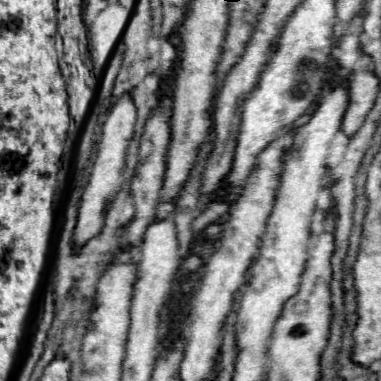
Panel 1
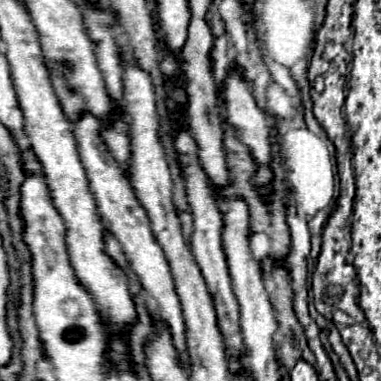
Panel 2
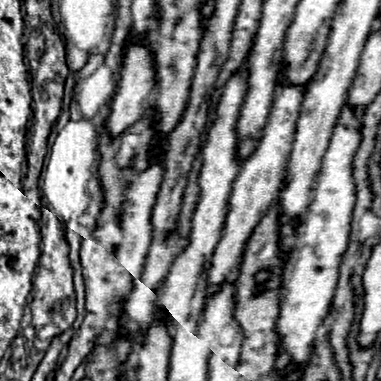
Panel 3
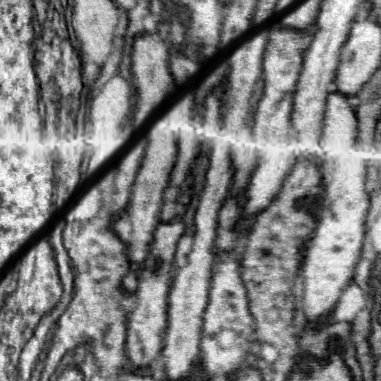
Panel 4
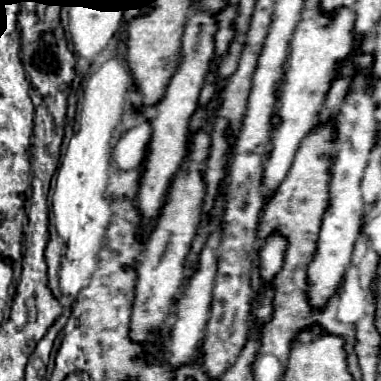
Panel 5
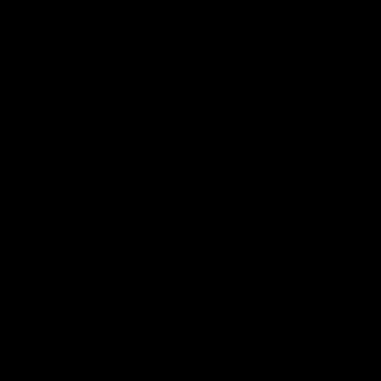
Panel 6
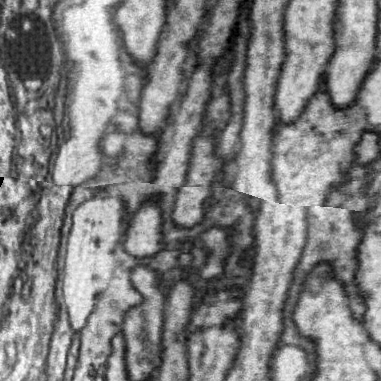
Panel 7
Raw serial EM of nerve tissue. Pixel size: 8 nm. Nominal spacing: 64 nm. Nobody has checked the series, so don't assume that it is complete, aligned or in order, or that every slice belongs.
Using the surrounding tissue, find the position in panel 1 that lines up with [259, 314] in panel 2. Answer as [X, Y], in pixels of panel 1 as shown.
[105, 316]

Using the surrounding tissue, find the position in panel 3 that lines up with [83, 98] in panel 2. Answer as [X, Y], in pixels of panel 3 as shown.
[289, 87]

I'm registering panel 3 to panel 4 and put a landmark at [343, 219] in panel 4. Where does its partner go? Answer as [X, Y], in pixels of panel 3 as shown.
[331, 213]

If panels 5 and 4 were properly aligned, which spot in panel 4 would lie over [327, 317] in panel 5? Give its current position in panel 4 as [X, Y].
[330, 309]

